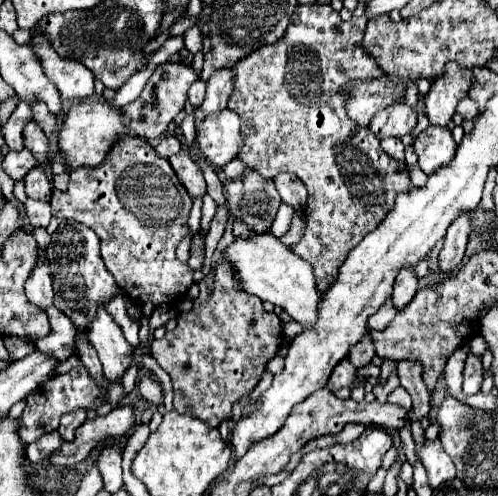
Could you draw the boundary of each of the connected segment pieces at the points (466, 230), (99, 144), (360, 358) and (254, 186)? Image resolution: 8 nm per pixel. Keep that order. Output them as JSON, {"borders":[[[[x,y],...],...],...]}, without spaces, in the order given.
{"borders":[[[[462,214],[462,218],[458,218],[444,236],[444,246],[438,254],[438,268],[442,274],[454,272],[462,264],[468,234],[470,234],[470,218],[468,214]]],[[[78,100],[70,106],[70,110],[64,114],[60,132],[58,132],[58,148],[62,152],[66,172],[74,172],[78,168],[88,166],[100,166],[106,158],[110,146],[118,140],[120,132],[128,132],[128,128],[120,120],[120,110],[110,108],[104,100]]],[[[366,332],[364,334],[364,338],[358,342],[358,344],[354,344],[352,348],[350,348],[350,354],[348,354],[348,360],[356,366],[356,368],[360,368],[360,366],[366,366],[366,364],[370,364],[370,360],[374,358],[374,348],[370,348],[370,334]]],[[[244,170],[242,176],[224,180],[222,184],[224,184],[226,202],[230,206],[230,218],[228,218],[228,224],[226,224],[226,232],[232,234],[232,224],[236,220],[242,222],[242,224],[246,224],[256,234],[270,232],[270,226],[272,226],[272,222],[276,218],[276,212],[278,212],[278,206],[280,206],[280,194],[278,194],[274,182],[268,180],[268,178],[264,178],[264,176],[260,176],[254,170]]]]}

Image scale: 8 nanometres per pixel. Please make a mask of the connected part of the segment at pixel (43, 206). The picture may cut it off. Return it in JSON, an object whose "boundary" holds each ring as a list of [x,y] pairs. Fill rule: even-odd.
{"boundary":[[[26,200],[24,204],[26,208],[26,216],[28,216],[28,222],[36,228],[36,226],[42,226],[46,228],[50,224],[50,204],[48,202],[38,202],[38,200]]]}

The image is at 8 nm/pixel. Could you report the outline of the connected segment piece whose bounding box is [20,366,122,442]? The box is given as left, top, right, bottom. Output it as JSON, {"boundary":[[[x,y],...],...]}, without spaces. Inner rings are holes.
{"boundary":[[[80,366],[78,370],[70,370],[66,374],[60,374],[52,380],[48,380],[46,384],[38,386],[36,390],[32,390],[26,396],[26,408],[24,408],[24,414],[20,416],[20,422],[22,422],[20,436],[26,442],[34,442],[42,434],[54,432],[64,414],[70,414],[70,412],[76,412],[76,410],[96,410],[104,400],[110,400],[112,404],[116,404],[120,398],[122,398],[122,384],[110,384],[108,394],[104,394],[96,386],[96,382],[88,376],[86,368]]]}

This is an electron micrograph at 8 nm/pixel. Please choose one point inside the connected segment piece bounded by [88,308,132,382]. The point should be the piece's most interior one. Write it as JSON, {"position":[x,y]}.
{"position":[115,353]}

